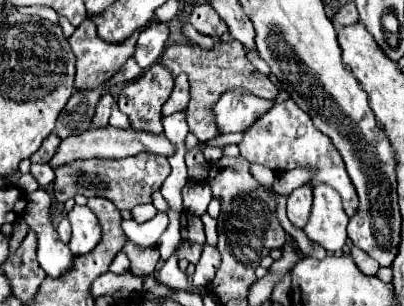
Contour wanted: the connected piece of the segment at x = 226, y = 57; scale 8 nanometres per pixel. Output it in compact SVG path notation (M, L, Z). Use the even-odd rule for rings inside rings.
M233 39L219 43L213 51L201 51L197 45L171 45L165 49L161 63L171 69L173 77L177 77L179 73L189 75L191 103L189 103L187 121L189 121L191 129L199 129L199 141L207 141L207 139L217 137L215 123L211 123L211 103L215 103L215 99L219 99L219 95L223 91L245 89L249 93L255 93L255 95L267 97L267 99L275 99L279 95L279 89L271 83L271 79L257 71L247 59L244 46ZM239 69L241 71L247 69L247 71L239 73Z

